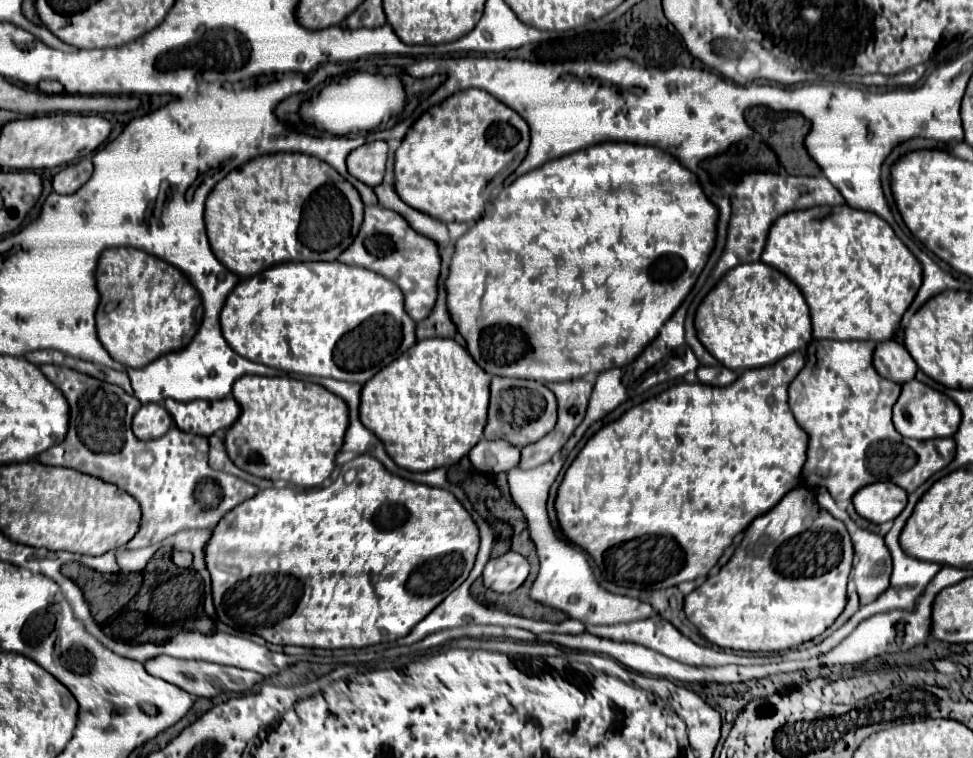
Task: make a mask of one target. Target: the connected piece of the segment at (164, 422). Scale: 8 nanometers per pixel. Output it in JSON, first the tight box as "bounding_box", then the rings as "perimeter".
{"bounding_box":[132,404,172,440],"perimeter":[[[142,404],[132,420],[132,430],[140,440],[156,440],[164,436],[170,426],[172,416],[162,404]]]}

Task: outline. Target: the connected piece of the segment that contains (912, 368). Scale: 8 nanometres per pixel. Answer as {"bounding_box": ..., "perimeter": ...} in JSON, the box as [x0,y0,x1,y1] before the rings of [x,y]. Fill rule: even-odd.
{"bounding_box":[874,340,918,384],"perimeter":[[[888,340],[888,342],[876,346],[874,368],[880,376],[884,376],[892,382],[898,382],[898,384],[912,380],[918,370],[918,366],[912,360],[912,356],[908,354],[908,350],[894,340]]]}

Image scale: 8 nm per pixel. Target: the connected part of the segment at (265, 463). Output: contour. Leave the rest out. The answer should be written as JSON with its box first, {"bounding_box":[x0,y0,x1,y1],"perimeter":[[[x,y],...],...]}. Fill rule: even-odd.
{"bounding_box":[226,376,348,488],"perimeter":[[[242,376],[232,390],[240,404],[240,418],[226,432],[230,460],[244,472],[266,478],[286,480],[294,486],[316,488],[334,470],[336,454],[348,430],[348,404],[314,382],[268,376]]]}

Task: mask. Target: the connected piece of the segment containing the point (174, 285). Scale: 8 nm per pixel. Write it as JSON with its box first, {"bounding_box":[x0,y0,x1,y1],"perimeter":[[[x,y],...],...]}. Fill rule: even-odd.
{"bounding_box":[96,248,204,368],"perimeter":[[[108,248],[96,270],[100,306],[96,312],[98,340],[106,352],[128,368],[144,368],[160,356],[178,352],[198,332],[204,306],[198,290],[172,264],[136,248]]]}

